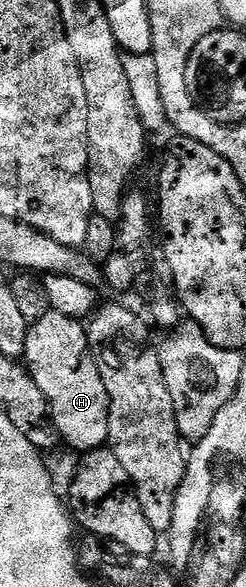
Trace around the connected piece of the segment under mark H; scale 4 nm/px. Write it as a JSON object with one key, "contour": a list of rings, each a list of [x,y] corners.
{"contour":[[[54,311],[45,314],[27,330],[25,364],[45,395],[49,416],[62,444],[79,449],[80,454],[104,448],[109,435],[109,395],[91,354],[84,322]]]}

